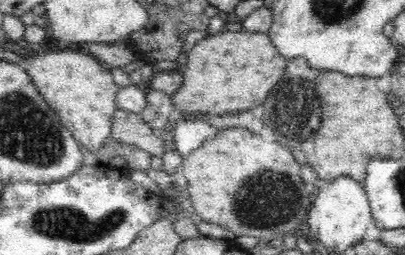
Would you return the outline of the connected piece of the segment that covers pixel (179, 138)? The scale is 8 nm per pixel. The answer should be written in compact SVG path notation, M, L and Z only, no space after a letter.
M201 118L173 119L171 127L174 131L176 150L182 157L186 157L193 150L200 148L207 138L213 138L218 132L218 128Z

